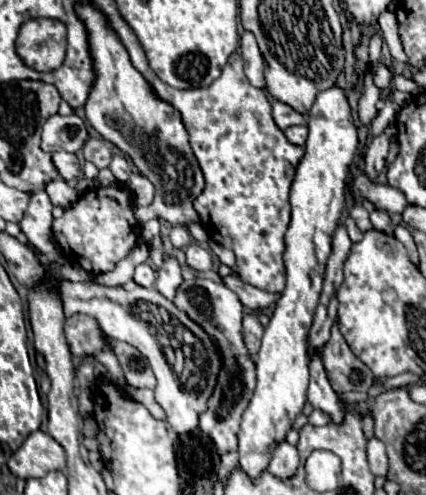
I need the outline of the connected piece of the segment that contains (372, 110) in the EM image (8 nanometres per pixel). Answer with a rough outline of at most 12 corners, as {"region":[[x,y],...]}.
{"region":[[372,73],[362,77],[358,117],[368,127],[378,115],[380,89]]}

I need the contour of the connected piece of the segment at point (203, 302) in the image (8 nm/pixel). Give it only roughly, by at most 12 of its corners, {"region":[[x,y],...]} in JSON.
{"region":[[194,277],[174,305],[202,325],[224,367],[200,415],[220,455],[256,385],[242,339],[242,303],[224,283]]}

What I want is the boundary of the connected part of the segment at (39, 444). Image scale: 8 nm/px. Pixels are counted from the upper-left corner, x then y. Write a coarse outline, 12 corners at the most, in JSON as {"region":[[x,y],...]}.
{"region":[[34,431],[8,459],[20,479],[64,469],[64,449]]}

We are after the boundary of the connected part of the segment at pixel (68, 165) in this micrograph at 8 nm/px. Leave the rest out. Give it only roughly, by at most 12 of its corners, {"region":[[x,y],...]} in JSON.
{"region":[[52,153],[58,173],[72,181],[80,177],[82,167],[74,153]]}

